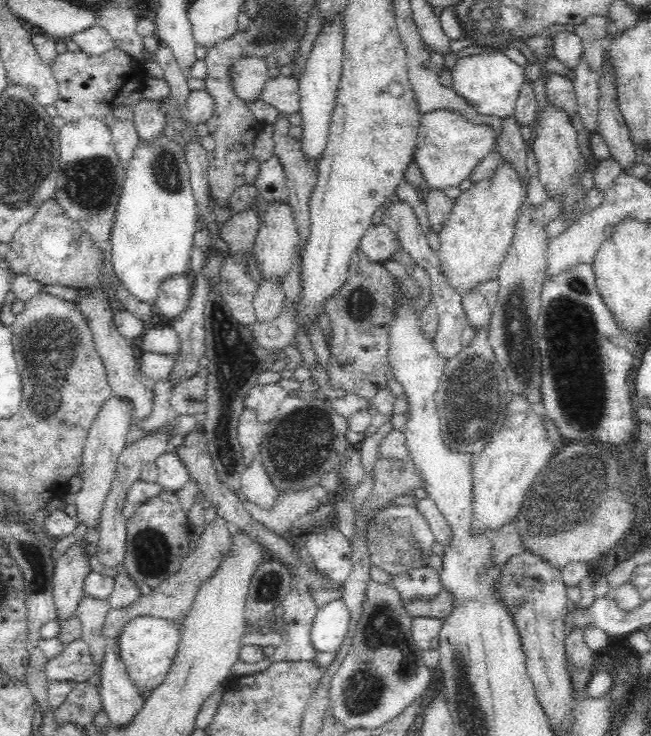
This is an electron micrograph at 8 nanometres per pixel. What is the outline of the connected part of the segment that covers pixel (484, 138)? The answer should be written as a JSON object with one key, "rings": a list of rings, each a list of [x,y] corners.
{"rings":[[[432,110],[421,115],[413,160],[430,190],[443,191],[459,187],[464,180],[470,179],[474,167],[495,148],[496,140],[494,131],[486,124],[472,125],[449,110]]]}

